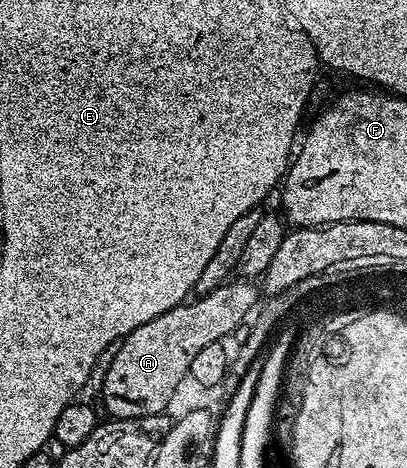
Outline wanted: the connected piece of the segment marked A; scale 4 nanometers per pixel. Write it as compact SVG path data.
M228 281L223 284L223 286L218 287L217 289L213 289L213 293L209 293L208 295L204 295L202 297L196 298L194 301L196 303L191 303L192 301L184 301L179 304L178 307L174 307L173 309L167 310L165 313L161 313L160 315L152 315L149 321L145 321L140 327L137 329L133 329L132 331L127 332L127 336L122 342L118 344L114 348L113 354L110 356L111 364L107 367L107 372L103 375L103 403L107 406L107 411L112 415L115 419L147 419L150 415L159 415L163 410L166 409L167 406L171 403L171 398L175 395L175 390L178 389L179 386L182 385L183 379L188 378L189 372L191 370L191 366L193 365L193 357L197 357L200 353L205 349L205 345L213 345L214 343L226 340L226 335L230 333L230 331L235 331L239 326L242 325L243 322L247 319L247 314L250 313L251 310L255 307L255 302L258 301L260 292L257 290L255 292L254 282L251 281L239 281L243 283L235 283L236 281Z

